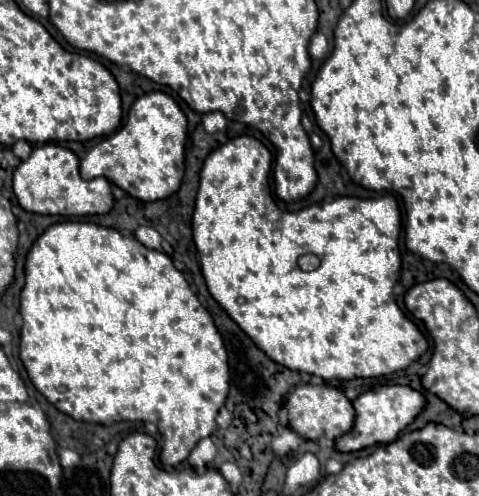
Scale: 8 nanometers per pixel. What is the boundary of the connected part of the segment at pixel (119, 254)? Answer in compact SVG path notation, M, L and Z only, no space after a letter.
M60 222L50 226L38 240L32 244L26 256L26 282L20 292L20 360L40 394L48 398L60 412L72 416L74 420L92 422L92 424L114 424L124 420L140 420L154 422L164 438L160 462L168 466L182 464L190 450L198 444L198 440L210 436L216 430L216 414L220 406L226 402L228 394L228 356L224 342L208 314L208 310L200 304L200 300L192 294L186 278L172 266L172 260L158 250L144 248L134 236L122 236L112 228L102 228L92 222Z

